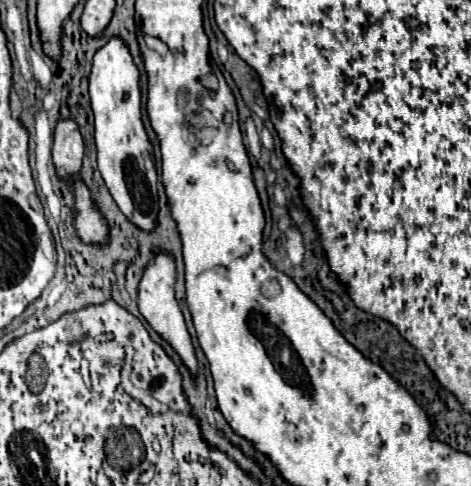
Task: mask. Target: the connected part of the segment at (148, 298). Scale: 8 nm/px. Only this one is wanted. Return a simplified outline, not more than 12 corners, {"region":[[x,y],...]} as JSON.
{"region":[[158,254],[140,280],[138,308],[180,354],[198,364],[174,298],[176,266]]}

